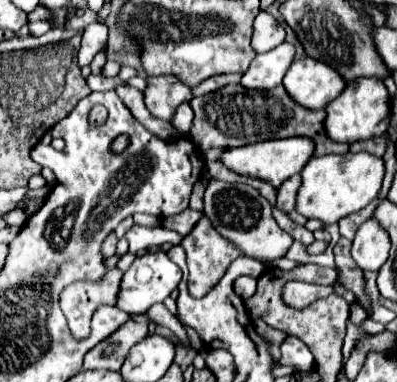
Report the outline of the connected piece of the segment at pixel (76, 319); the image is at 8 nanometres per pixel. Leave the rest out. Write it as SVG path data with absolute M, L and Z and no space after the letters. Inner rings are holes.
M111 269L99 281L75 281L61 291L59 305L69 321L73 337L85 339L89 335L91 313L99 305L115 305L121 277L123 273L119 269Z

